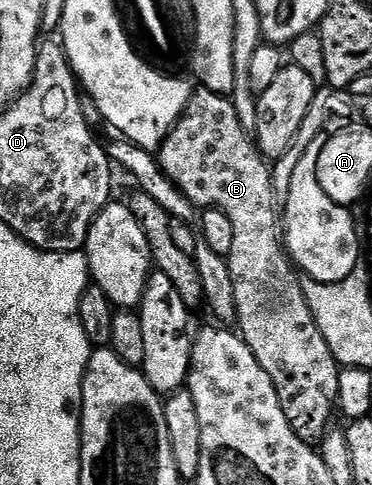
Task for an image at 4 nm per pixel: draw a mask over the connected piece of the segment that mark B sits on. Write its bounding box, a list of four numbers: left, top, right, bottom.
[155,87,341,442]

